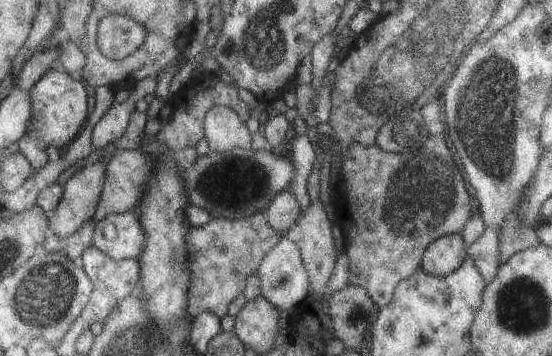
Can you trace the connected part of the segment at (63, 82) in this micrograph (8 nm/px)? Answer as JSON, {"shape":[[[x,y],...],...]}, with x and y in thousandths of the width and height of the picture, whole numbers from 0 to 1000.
{"shape":[[[85,191],[78,213],[49,258],[49,281],[53,281],[53,348],[42,382],[31,393],[31,404],[34,404],[34,433],[49,449],[49,461],[60,478],[67,478],[89,449],[85,444],[89,410],[111,427],[154,360],[154,343],[161,337],[158,326],[161,275],[158,275],[158,253],[150,247],[139,213],[100,197],[100,191]]]}

